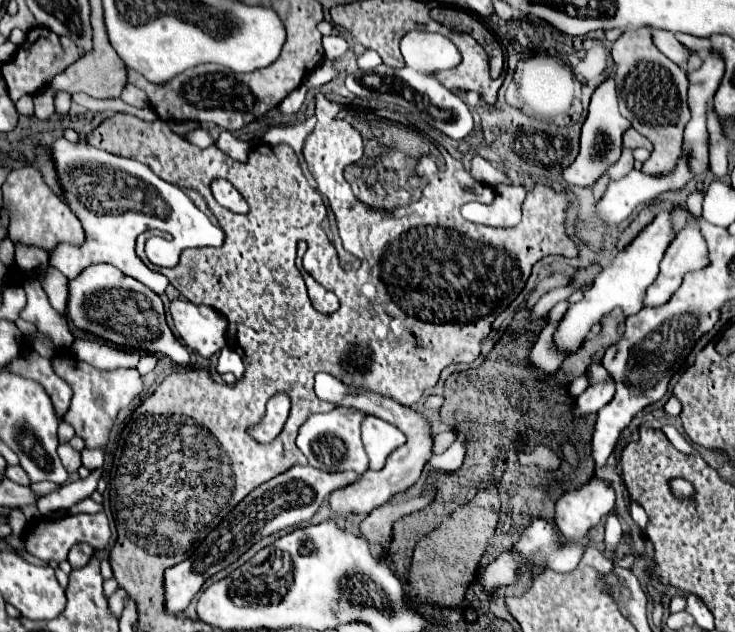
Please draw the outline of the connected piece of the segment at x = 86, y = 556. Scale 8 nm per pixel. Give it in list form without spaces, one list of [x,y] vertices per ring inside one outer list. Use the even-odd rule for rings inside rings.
[[[87,543],[75,545],[75,547],[69,551],[69,563],[71,563],[71,567],[73,567],[73,569],[85,567],[85,565],[89,563],[89,559],[93,557],[93,553],[95,553],[93,547],[87,545]]]

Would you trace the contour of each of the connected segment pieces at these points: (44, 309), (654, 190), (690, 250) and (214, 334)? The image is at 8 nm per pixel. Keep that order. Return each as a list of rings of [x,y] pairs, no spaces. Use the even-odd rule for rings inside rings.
[[[37,271],[29,273],[23,283],[27,305],[21,311],[21,319],[35,323],[39,331],[51,338],[56,349],[69,349],[73,343],[73,335],[67,329],[65,315],[59,314],[49,305],[49,299],[35,272]]]
[[[685,155],[681,157],[677,169],[675,169],[671,175],[667,175],[667,177],[651,177],[651,175],[645,175],[645,173],[633,169],[633,171],[631,171],[629,175],[625,175],[621,181],[609,181],[609,185],[607,189],[605,189],[605,193],[603,193],[603,197],[601,197],[601,199],[597,201],[597,205],[595,205],[595,213],[597,213],[597,217],[599,217],[603,223],[613,223],[613,225],[617,225],[617,223],[625,221],[625,219],[633,213],[635,207],[653,201],[655,197],[659,197],[659,193],[673,191],[673,189],[681,189],[681,187],[683,187],[685,183],[689,183],[691,179],[693,179],[693,173],[691,173],[689,167],[687,167]],[[681,169],[687,169],[687,173],[685,173],[683,179],[679,179]]]
[[[695,221],[675,237],[660,262],[659,277],[651,283],[645,295],[645,305],[663,305],[679,287],[687,271],[695,271],[707,265],[707,245]]]
[[[175,299],[169,305],[169,313],[181,341],[201,357],[209,359],[227,345],[227,321],[213,307]]]

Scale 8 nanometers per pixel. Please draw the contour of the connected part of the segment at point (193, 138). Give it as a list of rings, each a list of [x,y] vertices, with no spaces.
[[[197,129],[197,131],[189,131],[183,135],[183,139],[187,139],[189,143],[195,143],[197,147],[209,147],[213,143],[213,139],[209,137],[209,133],[205,129]]]

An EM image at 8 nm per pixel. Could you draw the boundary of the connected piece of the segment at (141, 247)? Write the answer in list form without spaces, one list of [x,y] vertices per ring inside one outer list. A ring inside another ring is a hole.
[[[147,231],[147,233],[139,235],[139,237],[137,237],[137,255],[139,255],[145,263],[149,263],[149,261],[147,261],[147,255],[145,255],[145,241],[147,241],[149,237],[153,237],[153,235],[159,235],[159,237],[169,239],[169,237],[167,237],[167,233],[159,233],[159,231]]]

